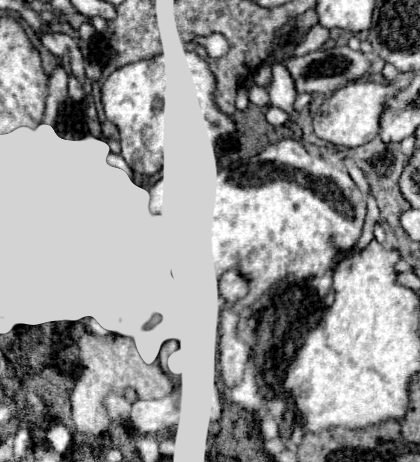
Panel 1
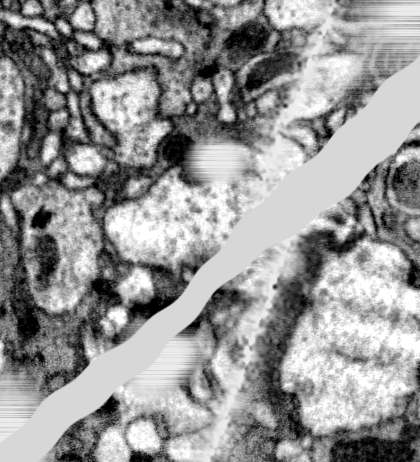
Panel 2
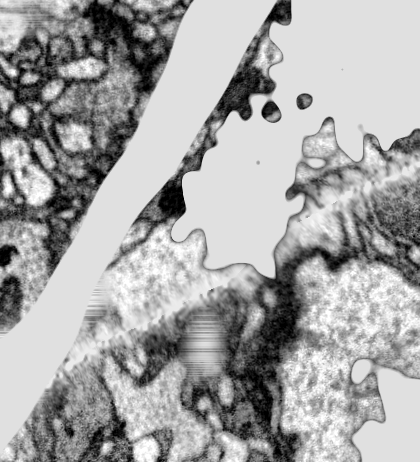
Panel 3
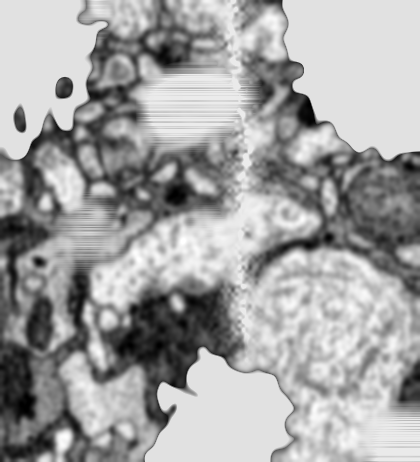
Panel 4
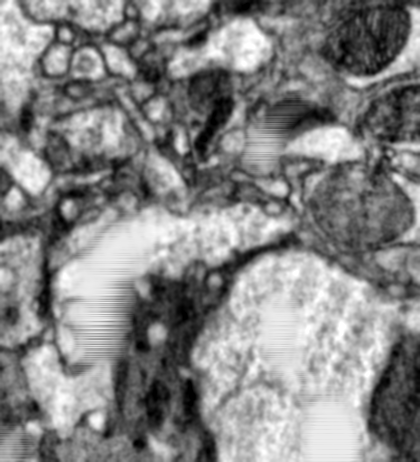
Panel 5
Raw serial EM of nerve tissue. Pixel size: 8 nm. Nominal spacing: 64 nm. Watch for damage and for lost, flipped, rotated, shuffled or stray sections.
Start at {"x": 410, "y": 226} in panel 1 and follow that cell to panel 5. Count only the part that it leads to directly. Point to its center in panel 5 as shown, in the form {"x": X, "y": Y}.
{"x": 393, "y": 259}

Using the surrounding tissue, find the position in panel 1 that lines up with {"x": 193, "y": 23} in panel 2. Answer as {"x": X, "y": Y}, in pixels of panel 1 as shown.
{"x": 233, "y": 18}

